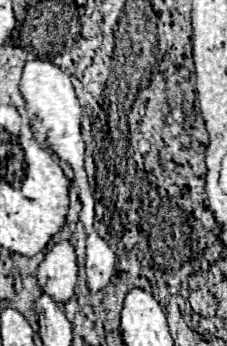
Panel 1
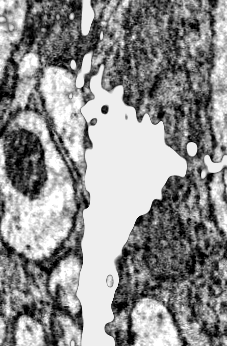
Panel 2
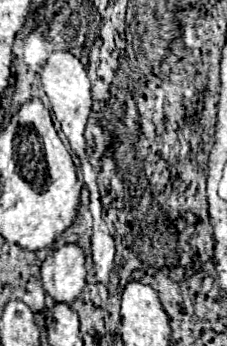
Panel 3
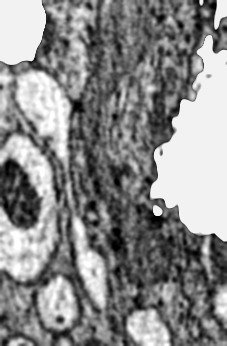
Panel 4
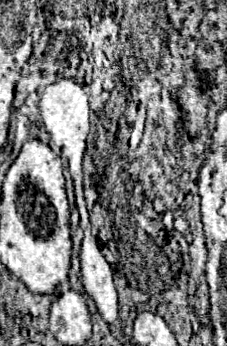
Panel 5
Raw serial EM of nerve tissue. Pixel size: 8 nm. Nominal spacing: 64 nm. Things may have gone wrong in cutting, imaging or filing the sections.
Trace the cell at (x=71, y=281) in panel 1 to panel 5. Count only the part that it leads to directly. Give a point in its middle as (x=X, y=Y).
(x=70, y=319)

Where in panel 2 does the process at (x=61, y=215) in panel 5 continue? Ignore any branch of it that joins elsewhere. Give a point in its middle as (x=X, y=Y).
(x=37, y=191)

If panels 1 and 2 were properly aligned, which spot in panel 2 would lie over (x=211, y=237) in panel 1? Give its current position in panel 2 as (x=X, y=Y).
(x=220, y=248)

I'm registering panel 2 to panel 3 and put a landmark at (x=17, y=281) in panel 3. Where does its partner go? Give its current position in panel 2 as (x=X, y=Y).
(x=25, y=297)

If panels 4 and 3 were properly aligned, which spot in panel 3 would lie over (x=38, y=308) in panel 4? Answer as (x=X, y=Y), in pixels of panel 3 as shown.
(x=42, y=280)

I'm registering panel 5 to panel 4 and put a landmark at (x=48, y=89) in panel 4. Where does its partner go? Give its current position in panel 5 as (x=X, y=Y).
(x=72, y=100)

